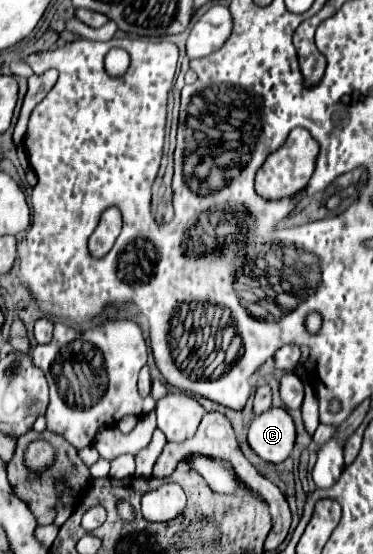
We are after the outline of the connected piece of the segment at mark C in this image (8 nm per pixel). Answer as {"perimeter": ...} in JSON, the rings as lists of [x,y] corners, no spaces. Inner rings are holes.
{"perimeter":[[[270,408],[254,418],[248,430],[250,448],[266,462],[284,462],[296,442],[296,428],[284,408]]]}

